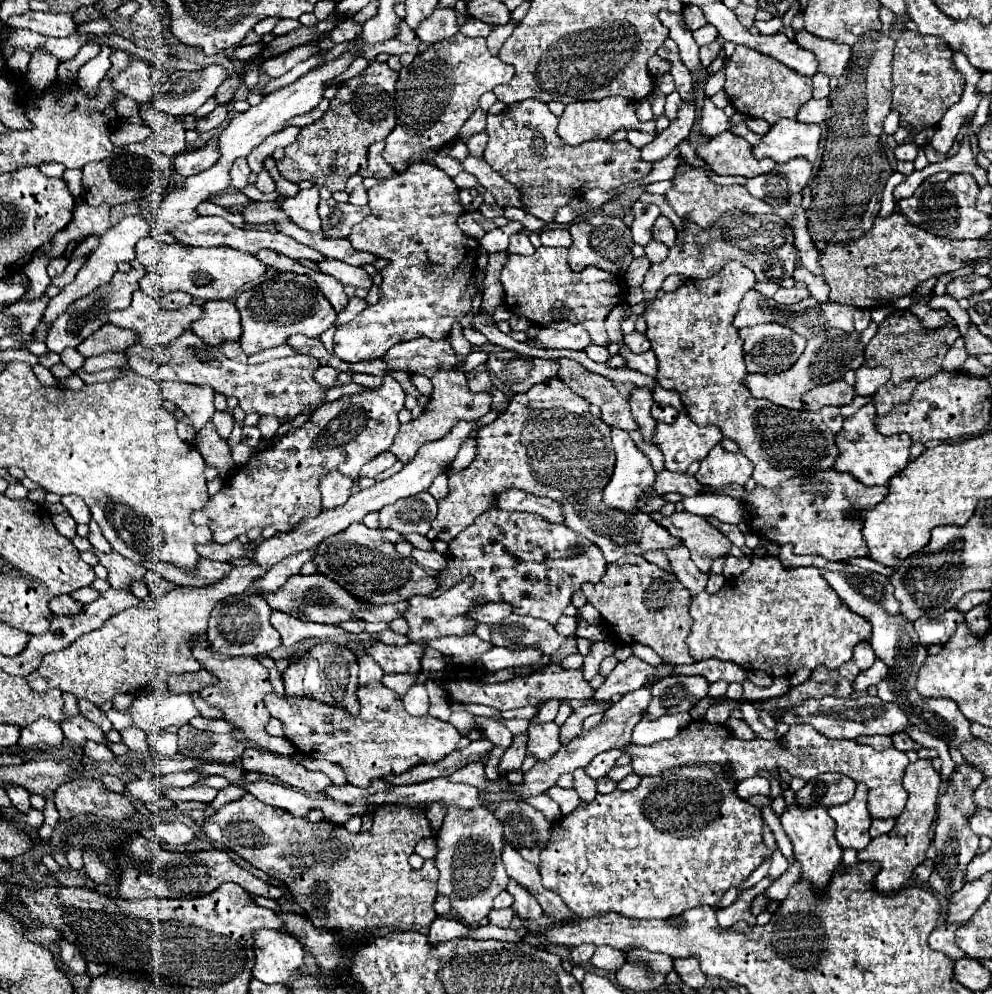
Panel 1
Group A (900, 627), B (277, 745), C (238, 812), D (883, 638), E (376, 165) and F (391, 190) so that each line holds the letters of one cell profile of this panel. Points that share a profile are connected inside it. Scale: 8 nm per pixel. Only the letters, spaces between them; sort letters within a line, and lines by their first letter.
A D
B
C
E
F

